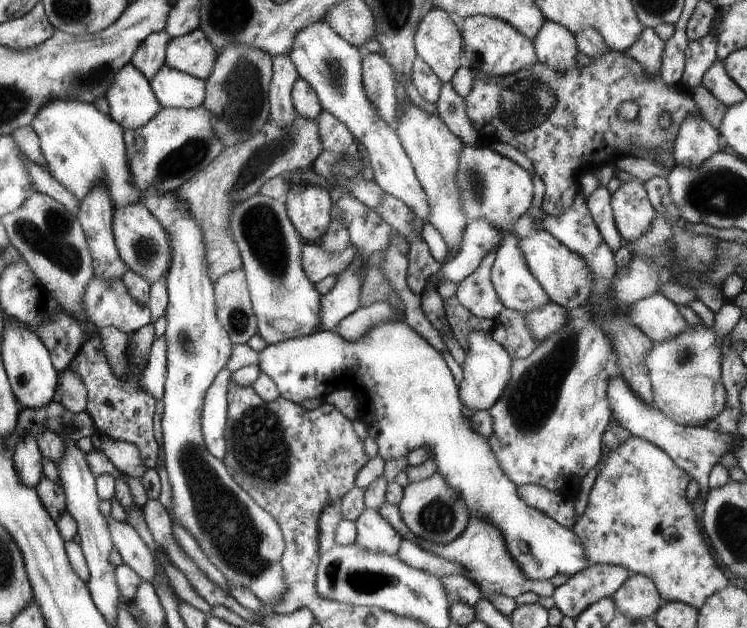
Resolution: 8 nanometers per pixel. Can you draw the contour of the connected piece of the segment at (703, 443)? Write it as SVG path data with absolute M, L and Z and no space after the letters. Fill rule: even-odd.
M621 374L609 376L605 382L605 398L611 412L611 422L623 430L627 430L633 438L645 440L653 446L657 446L669 460L689 476L689 480L695 480L699 486L699 500L705 502L709 492L709 470L715 462L719 462L719 456L723 452L729 452L731 440L719 432L705 430L701 426L683 426L677 422L671 422L661 410L657 410L653 404L643 402L627 384L627 380Z

